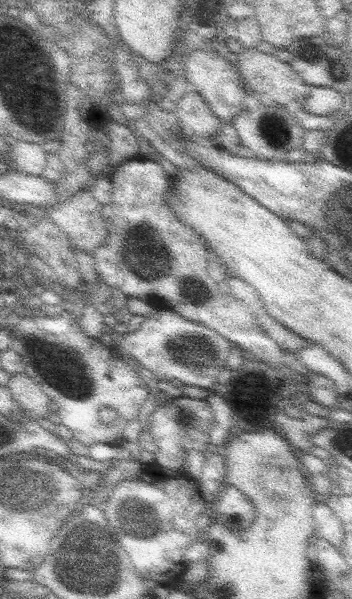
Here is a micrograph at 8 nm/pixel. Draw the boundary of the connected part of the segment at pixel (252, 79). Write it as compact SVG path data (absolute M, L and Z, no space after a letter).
M242 48L236 56L234 56L234 62L240 70L240 76L244 80L244 86L246 88L252 88L254 92L258 94L270 94L270 98L278 104L278 106L286 106L288 102L296 100L300 104L304 104L304 100L308 98L310 94L310 86L302 80L302 76L286 62L280 62L276 56L272 54L262 54L258 52L256 48Z

